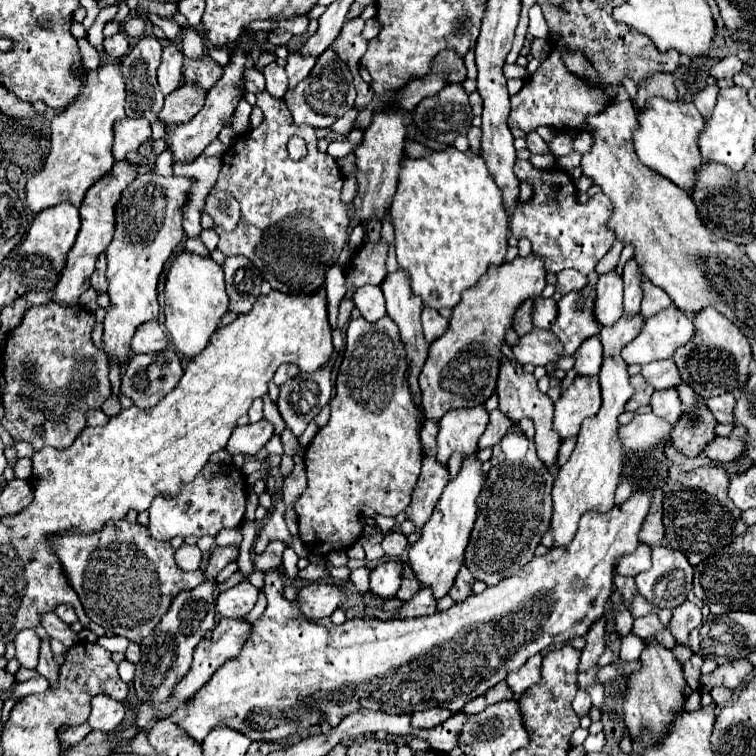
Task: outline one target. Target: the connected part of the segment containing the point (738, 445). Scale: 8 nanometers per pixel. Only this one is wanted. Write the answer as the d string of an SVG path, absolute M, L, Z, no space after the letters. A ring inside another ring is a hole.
M734 426L734 430L728 436L716 436L710 444L704 446L704 454L712 462L734 462L740 456L740 450L744 450L744 430L740 426Z

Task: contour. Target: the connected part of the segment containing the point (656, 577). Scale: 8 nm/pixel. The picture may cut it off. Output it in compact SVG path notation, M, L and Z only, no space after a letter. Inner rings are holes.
M668 548L652 550L652 566L640 572L634 582L638 592L658 608L676 608L692 590L692 566L684 554Z

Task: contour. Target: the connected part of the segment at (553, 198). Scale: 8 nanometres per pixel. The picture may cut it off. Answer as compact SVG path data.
M516 160L514 174L520 182L532 186L532 196L510 216L510 232L514 238L528 238L532 244L532 254L544 260L544 270L558 274L564 268L574 268L588 276L600 258L614 244L614 234L608 230L608 214L612 214L612 204L604 194L594 194L586 204L576 200L576 186L570 174L562 168L538 170L530 160Z

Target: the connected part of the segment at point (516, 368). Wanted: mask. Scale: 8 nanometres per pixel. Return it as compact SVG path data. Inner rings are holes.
M502 356L500 360L500 374L498 374L498 382L496 382L496 394L500 398L500 412L504 416L508 416L510 420L522 420L522 418L530 418L536 426L536 450L538 450L538 458L552 468L552 462L556 460L556 450L560 448L560 438L556 436L554 428L552 428L552 412L554 412L554 404L552 400L542 394L536 386L536 378L534 374L526 374L522 370L520 364L510 362L506 356Z

